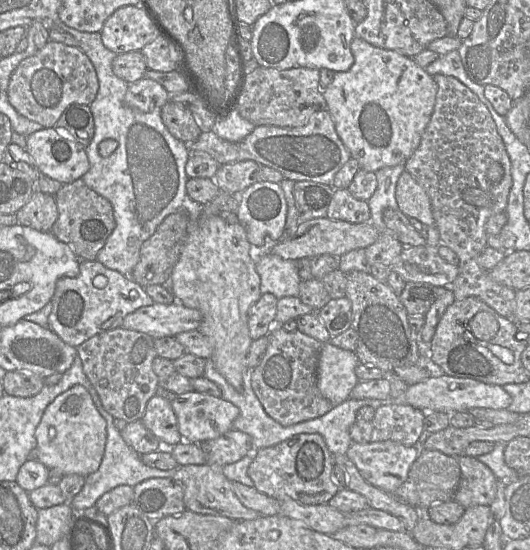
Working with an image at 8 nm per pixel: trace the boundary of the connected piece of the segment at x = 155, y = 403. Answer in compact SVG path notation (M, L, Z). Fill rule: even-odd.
M157 394L147 402L141 421L165 448L172 448L183 440L171 402Z

